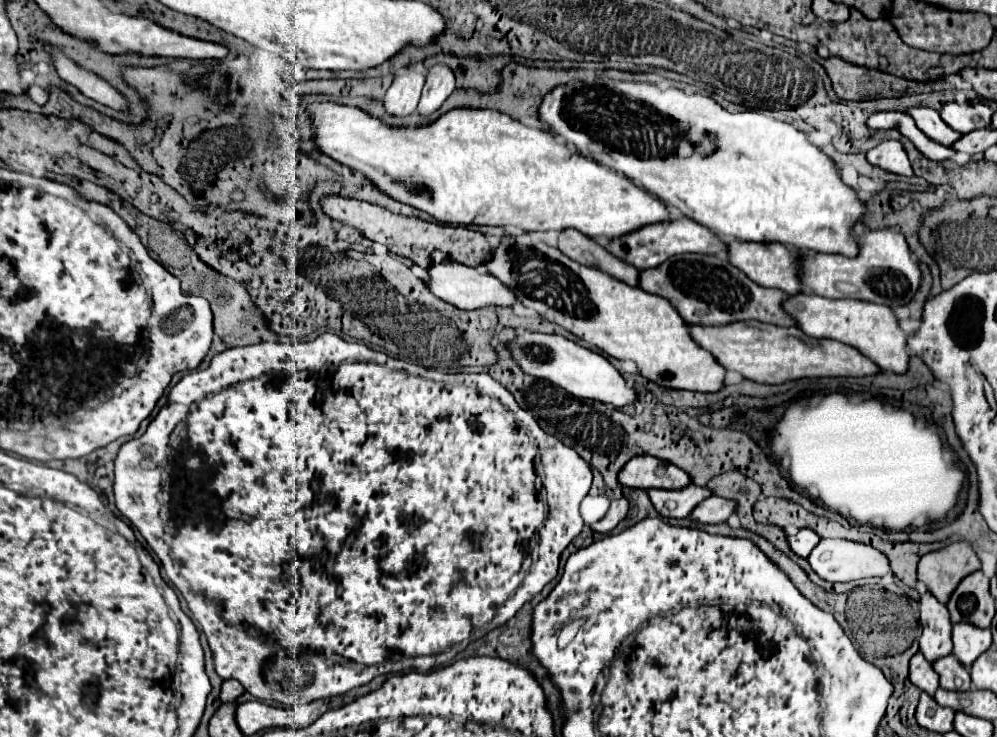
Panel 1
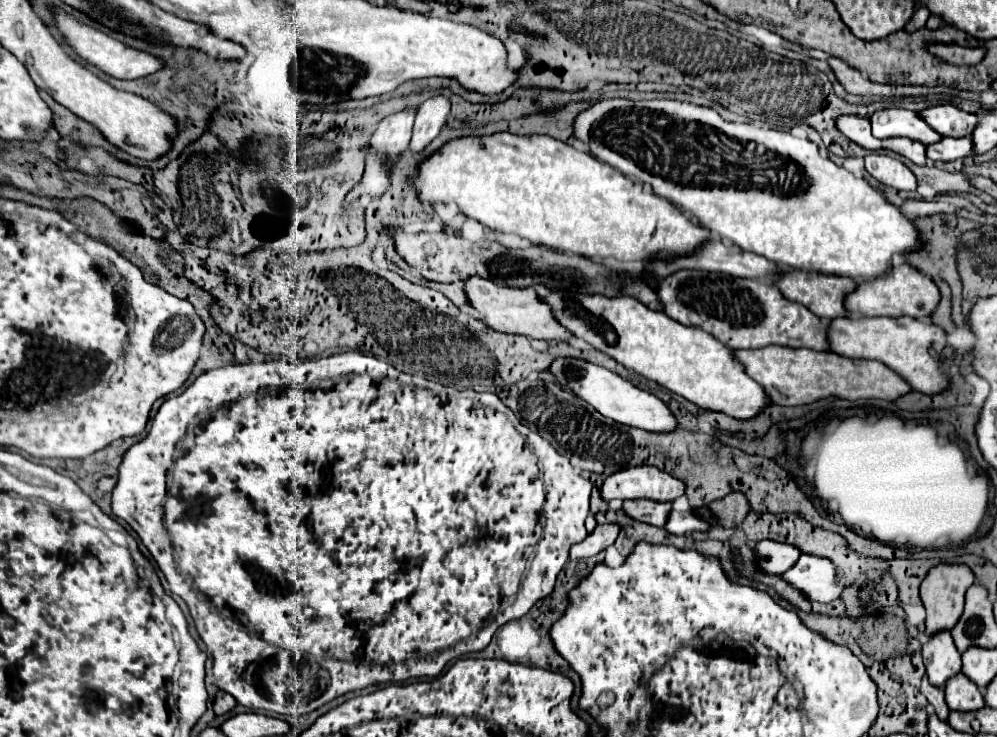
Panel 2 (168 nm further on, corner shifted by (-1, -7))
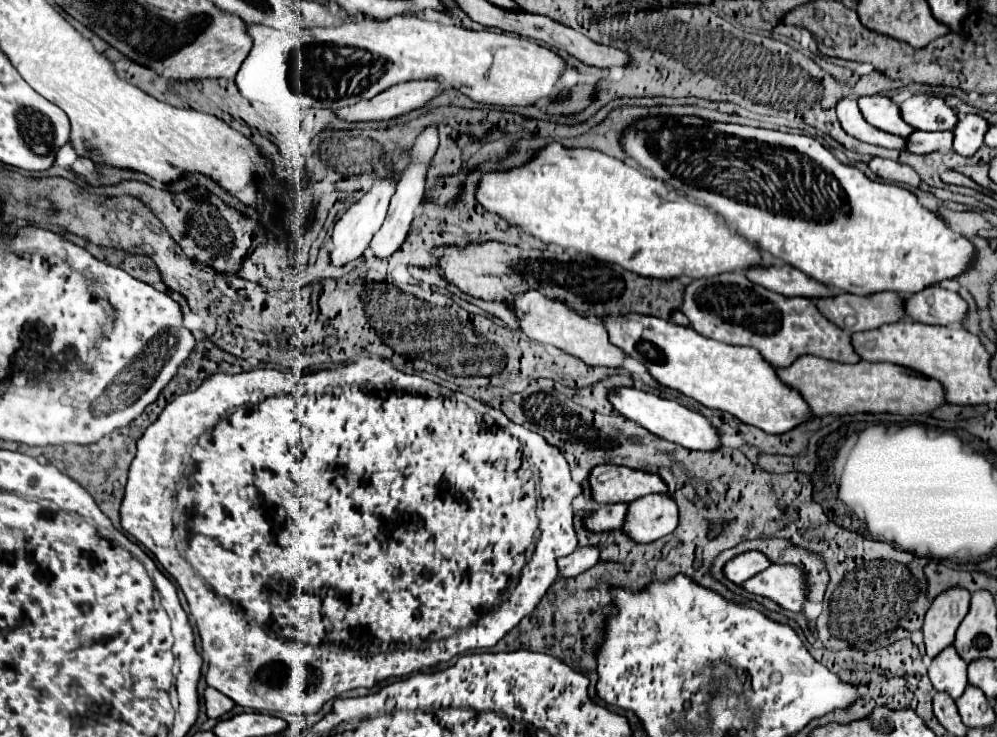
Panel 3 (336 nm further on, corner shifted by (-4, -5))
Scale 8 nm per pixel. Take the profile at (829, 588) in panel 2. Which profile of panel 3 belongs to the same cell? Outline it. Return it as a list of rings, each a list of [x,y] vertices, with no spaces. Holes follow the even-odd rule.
[[[771,565],[741,583],[747,593],[767,597],[779,607],[801,611],[805,605],[805,573],[797,565]]]

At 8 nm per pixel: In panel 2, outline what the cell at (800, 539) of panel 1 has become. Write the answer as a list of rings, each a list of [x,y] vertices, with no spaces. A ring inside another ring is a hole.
[[[764,539],[756,543],[756,555],[760,567],[766,573],[784,573],[788,571],[788,567],[792,567],[792,563],[796,563],[796,559],[800,559],[802,553],[796,551],[796,547],[792,547],[790,543],[776,543]]]

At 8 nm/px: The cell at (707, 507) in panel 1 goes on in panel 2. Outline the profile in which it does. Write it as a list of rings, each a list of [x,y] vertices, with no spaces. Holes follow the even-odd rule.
[[[682,495],[673,502],[672,513],[666,523],[666,531],[674,535],[688,535],[692,531],[708,531],[710,523],[696,515],[688,503],[686,495]]]

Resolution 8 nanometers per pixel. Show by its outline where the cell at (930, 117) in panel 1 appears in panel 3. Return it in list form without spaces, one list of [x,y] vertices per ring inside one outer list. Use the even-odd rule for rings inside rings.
[[[871,95],[871,97],[859,97],[859,109],[867,123],[873,127],[899,135],[899,137],[909,137],[915,129],[903,121],[899,107],[885,95]]]

